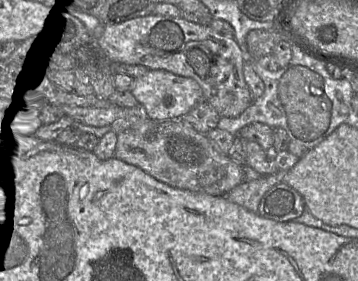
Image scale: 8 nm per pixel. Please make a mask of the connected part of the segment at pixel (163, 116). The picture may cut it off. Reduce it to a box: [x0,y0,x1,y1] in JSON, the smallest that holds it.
[131,69,204,121]

